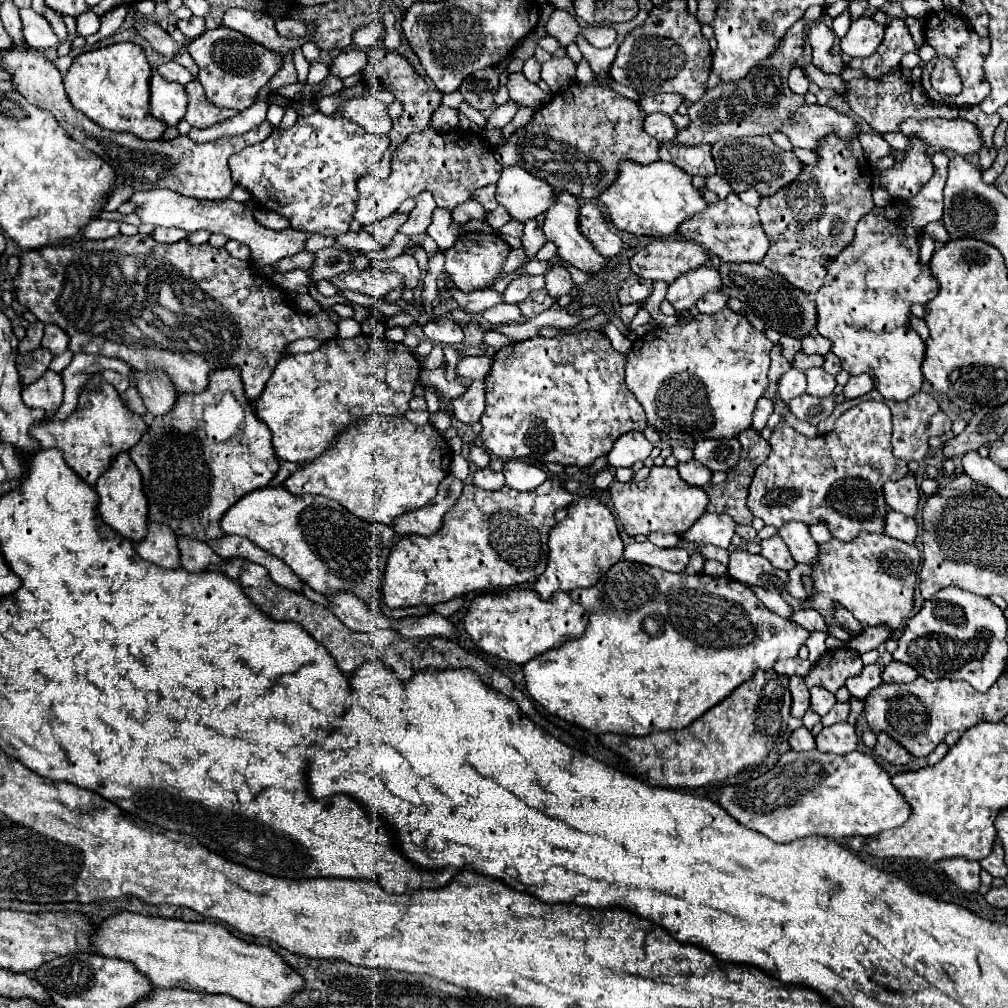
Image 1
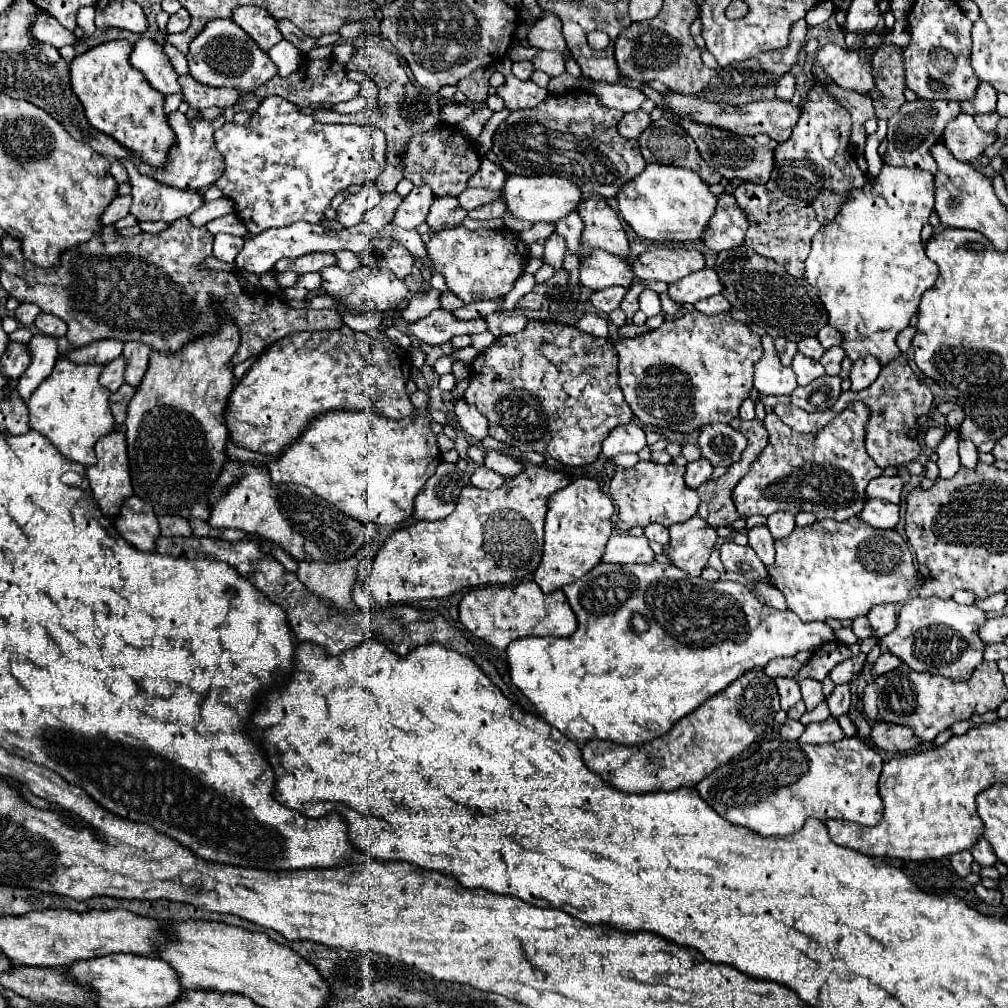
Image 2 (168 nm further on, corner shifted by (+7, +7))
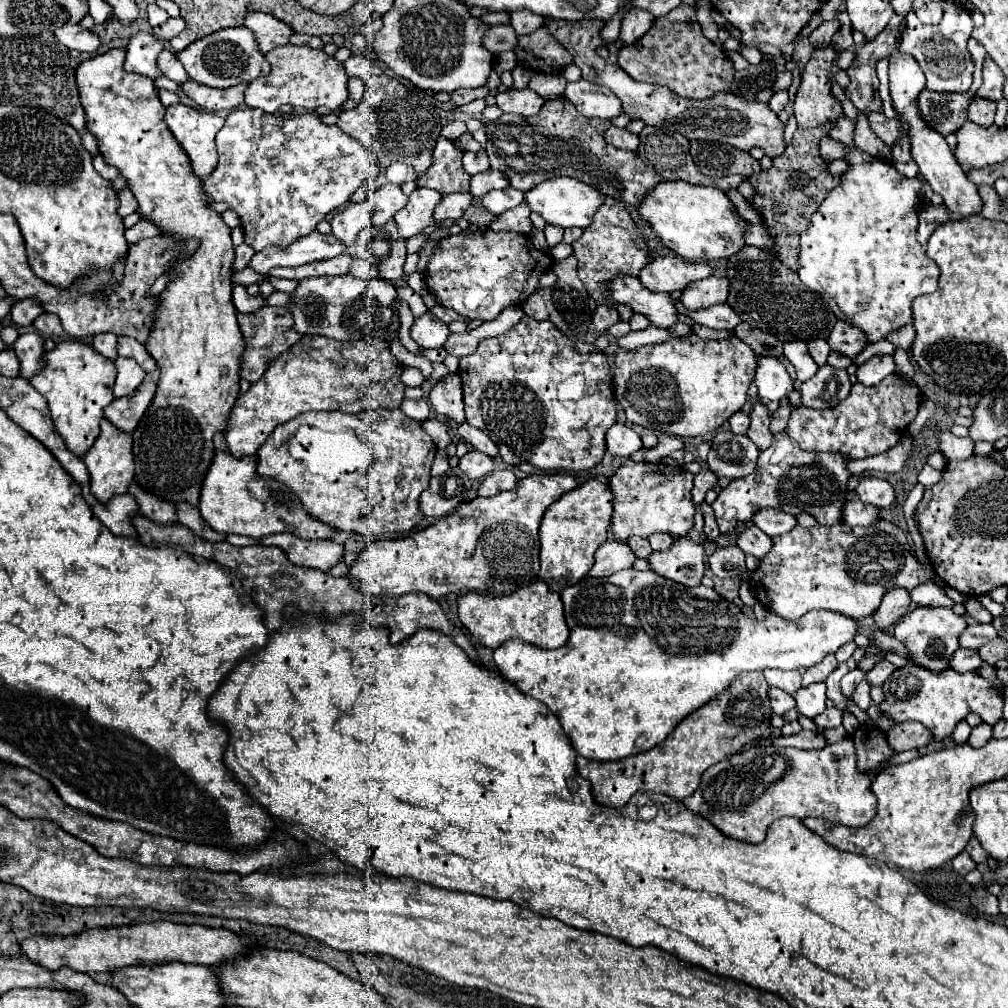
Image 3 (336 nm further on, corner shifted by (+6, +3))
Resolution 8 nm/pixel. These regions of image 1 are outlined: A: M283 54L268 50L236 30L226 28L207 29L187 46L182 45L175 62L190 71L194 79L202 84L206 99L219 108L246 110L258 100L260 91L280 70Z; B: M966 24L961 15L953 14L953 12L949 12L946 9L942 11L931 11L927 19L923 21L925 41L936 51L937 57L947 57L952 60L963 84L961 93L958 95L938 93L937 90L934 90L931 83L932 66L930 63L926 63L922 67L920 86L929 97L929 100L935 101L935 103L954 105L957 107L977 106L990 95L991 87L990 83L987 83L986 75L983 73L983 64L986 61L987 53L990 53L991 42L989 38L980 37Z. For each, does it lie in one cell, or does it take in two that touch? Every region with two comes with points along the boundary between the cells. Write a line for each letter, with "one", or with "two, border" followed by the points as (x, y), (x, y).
A: two, border (187, 46), (187, 52), (197, 65), (197, 78)
B: one

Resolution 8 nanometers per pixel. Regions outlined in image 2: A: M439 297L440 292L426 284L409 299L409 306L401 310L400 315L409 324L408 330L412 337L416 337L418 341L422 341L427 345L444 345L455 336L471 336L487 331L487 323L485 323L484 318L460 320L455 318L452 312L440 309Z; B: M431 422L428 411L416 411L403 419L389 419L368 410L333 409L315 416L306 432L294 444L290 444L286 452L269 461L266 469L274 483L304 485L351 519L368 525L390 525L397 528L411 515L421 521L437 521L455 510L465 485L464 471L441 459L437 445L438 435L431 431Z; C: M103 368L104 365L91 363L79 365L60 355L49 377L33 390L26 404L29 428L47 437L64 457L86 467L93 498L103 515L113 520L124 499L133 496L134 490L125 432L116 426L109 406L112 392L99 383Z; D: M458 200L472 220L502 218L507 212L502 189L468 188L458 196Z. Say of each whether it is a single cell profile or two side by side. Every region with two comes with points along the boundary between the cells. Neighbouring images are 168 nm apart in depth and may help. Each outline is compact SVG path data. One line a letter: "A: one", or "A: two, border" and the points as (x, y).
A: two, border (439, 309), (435, 308), (425, 316), (409, 324)
B: two, border (441, 459), (435, 472), (414, 498), (412, 514)
C: two, border (116, 428), (103, 434), (94, 443), (93, 450), (96, 460), (86, 468)
D: two, border (502, 201), (488, 201), (467, 211)

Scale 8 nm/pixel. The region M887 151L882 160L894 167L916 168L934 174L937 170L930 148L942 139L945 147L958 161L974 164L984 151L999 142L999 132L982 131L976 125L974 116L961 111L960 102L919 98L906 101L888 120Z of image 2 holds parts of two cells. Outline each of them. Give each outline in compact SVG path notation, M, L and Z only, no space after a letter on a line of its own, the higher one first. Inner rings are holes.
M919 98L906 101L888 121L887 151L882 160L894 167L916 168L934 174L937 170L935 160L931 157L930 148L943 138L943 132L949 122L962 113L960 102L953 100L933 100Z
M965 112L947 124L942 138L945 147L955 159L972 165L988 147L999 140L998 131L982 131L976 125L974 116Z

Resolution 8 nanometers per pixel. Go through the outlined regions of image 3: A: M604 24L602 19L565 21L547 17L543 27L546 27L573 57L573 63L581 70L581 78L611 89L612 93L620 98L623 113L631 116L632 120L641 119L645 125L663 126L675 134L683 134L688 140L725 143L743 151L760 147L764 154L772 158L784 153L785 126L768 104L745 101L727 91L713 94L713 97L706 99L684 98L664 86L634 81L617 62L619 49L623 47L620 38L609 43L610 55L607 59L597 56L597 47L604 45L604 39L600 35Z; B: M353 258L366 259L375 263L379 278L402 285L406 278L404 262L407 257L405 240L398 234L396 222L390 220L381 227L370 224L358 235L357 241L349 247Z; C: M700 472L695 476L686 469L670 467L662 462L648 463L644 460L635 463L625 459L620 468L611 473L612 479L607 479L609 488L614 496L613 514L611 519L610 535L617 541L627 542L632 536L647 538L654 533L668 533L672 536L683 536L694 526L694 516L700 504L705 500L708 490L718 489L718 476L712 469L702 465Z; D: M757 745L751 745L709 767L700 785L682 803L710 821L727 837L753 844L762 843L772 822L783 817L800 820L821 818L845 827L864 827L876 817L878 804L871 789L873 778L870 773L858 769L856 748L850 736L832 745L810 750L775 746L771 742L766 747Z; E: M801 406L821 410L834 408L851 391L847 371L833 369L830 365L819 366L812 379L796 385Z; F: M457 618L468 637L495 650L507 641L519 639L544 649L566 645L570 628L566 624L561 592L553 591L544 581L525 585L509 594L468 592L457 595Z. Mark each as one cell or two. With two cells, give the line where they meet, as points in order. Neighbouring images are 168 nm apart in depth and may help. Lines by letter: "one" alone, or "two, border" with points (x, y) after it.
A: one
B: one
C: two, border (695, 476), (692, 480), (690, 494), (691, 499), (698, 506)
D: one
E: one
F: one

